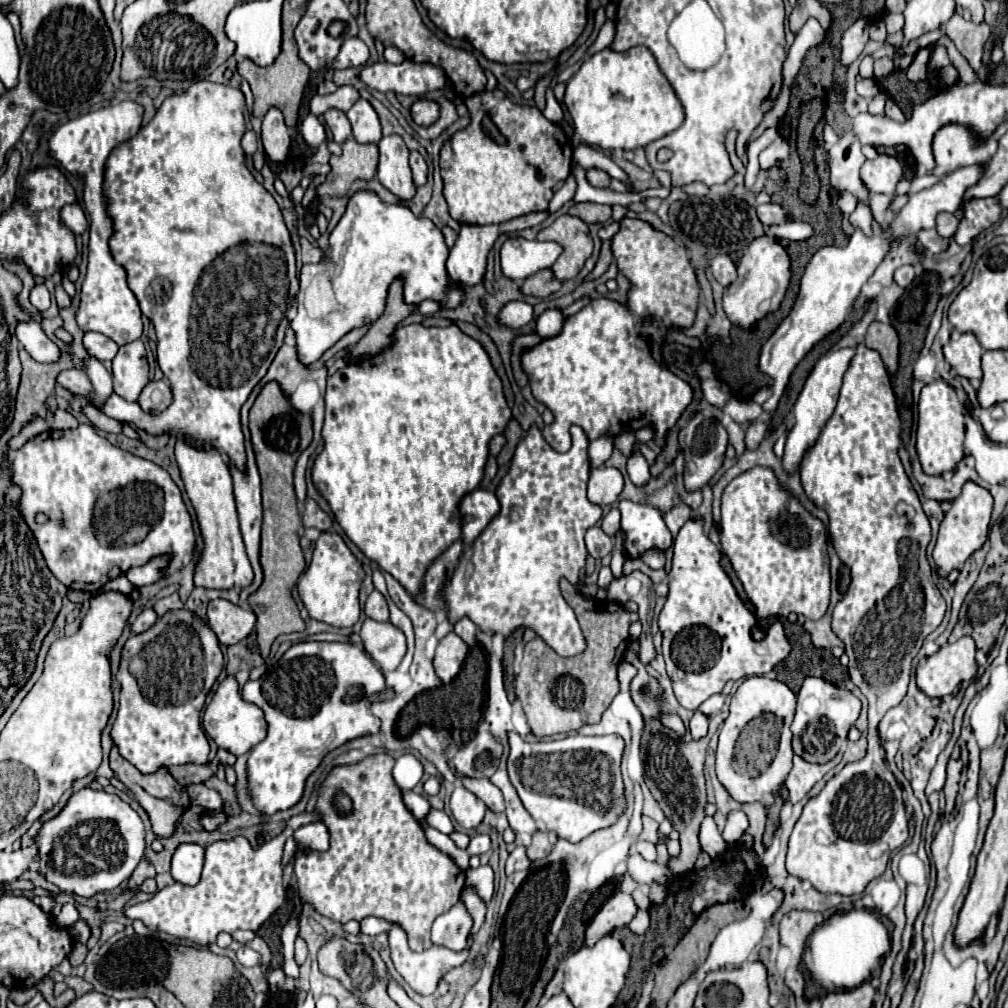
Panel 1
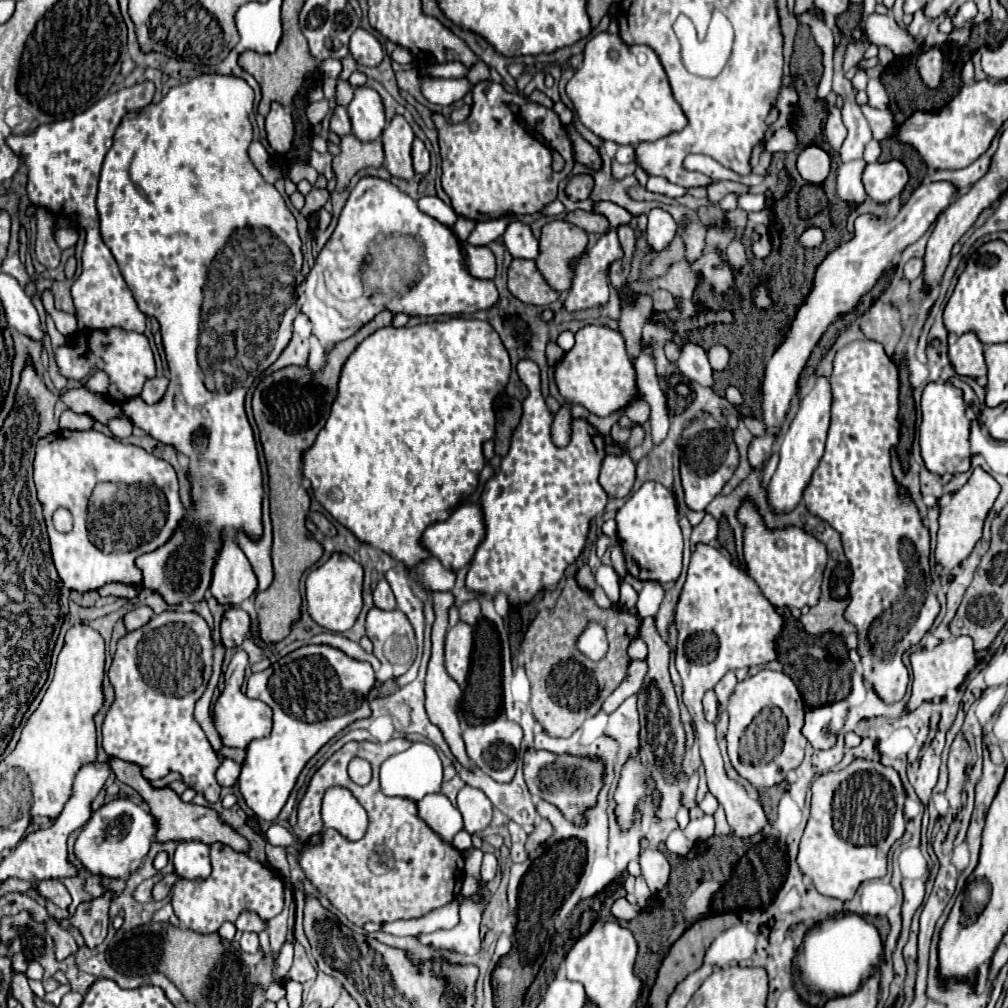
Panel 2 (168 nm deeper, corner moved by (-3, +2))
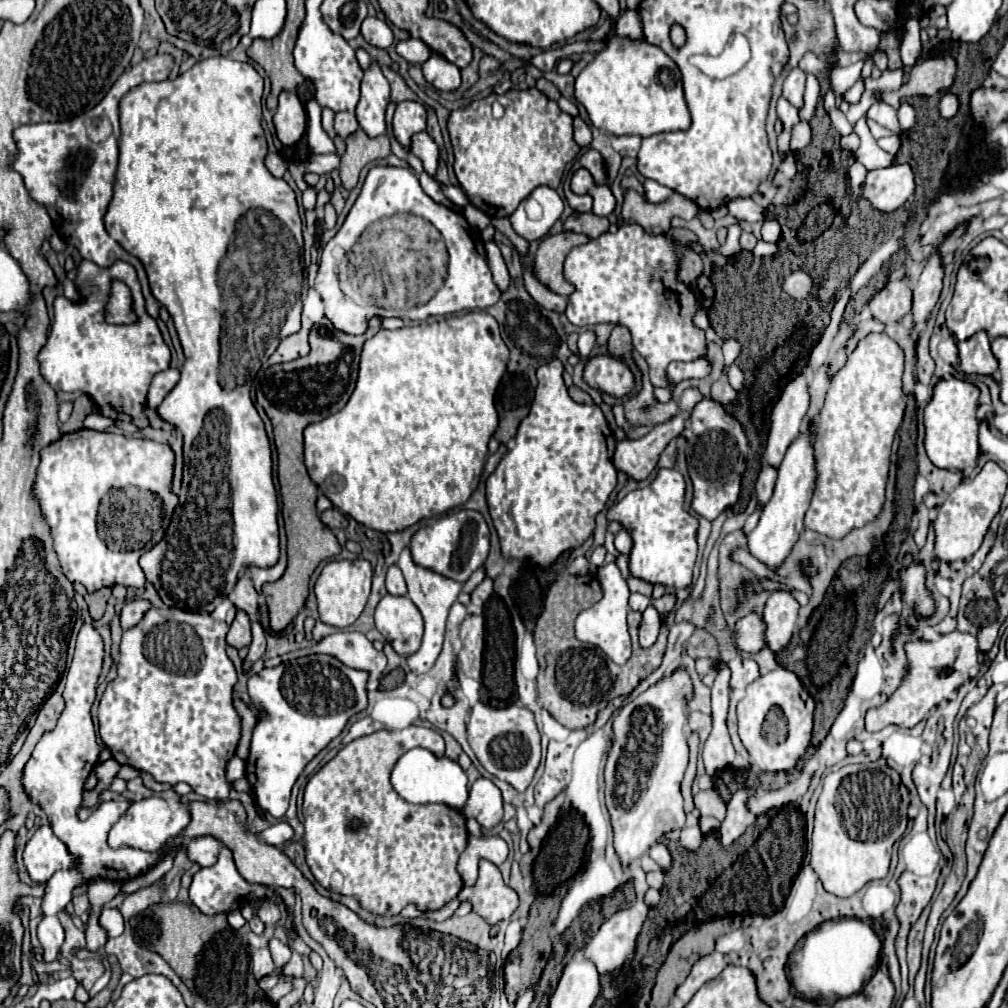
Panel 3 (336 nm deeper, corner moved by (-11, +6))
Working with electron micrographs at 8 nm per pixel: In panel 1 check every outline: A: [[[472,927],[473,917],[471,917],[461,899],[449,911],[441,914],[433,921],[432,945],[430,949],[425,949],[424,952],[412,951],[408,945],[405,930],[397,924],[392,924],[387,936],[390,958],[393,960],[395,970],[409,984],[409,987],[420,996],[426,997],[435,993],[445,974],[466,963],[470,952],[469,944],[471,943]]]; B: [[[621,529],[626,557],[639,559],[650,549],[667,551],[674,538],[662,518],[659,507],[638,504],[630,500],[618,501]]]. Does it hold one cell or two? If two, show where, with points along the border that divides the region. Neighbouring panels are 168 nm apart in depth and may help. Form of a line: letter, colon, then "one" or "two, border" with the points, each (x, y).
A: two, border (432, 944), (443, 945), (455, 951), (468, 948)
B: one

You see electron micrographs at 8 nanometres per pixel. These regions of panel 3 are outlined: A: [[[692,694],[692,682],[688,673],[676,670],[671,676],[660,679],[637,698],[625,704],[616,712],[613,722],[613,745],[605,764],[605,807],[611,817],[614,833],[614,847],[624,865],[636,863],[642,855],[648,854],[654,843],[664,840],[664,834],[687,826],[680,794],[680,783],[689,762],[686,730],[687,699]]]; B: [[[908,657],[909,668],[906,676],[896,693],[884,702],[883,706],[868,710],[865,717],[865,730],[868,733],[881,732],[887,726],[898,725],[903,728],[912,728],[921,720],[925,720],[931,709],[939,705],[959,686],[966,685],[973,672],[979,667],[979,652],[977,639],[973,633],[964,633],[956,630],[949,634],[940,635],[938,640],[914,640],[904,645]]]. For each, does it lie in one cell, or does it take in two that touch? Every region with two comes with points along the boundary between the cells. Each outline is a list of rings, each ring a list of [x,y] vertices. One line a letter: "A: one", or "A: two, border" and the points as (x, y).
A: one
B: one

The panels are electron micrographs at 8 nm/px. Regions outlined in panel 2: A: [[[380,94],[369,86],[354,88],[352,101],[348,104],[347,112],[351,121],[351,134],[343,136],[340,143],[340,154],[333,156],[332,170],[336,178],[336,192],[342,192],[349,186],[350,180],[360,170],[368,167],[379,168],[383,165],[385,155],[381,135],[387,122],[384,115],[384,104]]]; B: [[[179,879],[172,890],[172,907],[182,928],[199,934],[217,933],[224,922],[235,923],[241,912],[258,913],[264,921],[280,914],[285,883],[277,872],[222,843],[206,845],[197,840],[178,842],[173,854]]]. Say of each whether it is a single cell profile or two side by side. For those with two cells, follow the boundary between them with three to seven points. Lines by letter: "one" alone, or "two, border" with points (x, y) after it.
A: two, border (351, 133), (362, 141), (370, 141), (378, 136), (380, 137)
B: two, border (210, 845), (208, 853), (211, 869), (207, 876), (194, 879), (179, 878)

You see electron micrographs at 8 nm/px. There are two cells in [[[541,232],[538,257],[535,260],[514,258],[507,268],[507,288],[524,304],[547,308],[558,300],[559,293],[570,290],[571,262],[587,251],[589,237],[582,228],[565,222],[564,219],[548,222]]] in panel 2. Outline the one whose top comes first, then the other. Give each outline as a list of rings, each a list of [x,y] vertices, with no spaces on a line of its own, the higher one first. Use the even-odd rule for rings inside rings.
[[[552,220],[542,228],[535,263],[548,286],[558,293],[570,290],[571,262],[587,251],[588,233],[562,220]]]
[[[514,258],[507,269],[507,288],[524,304],[547,308],[558,300],[559,293],[548,286],[535,260]]]

